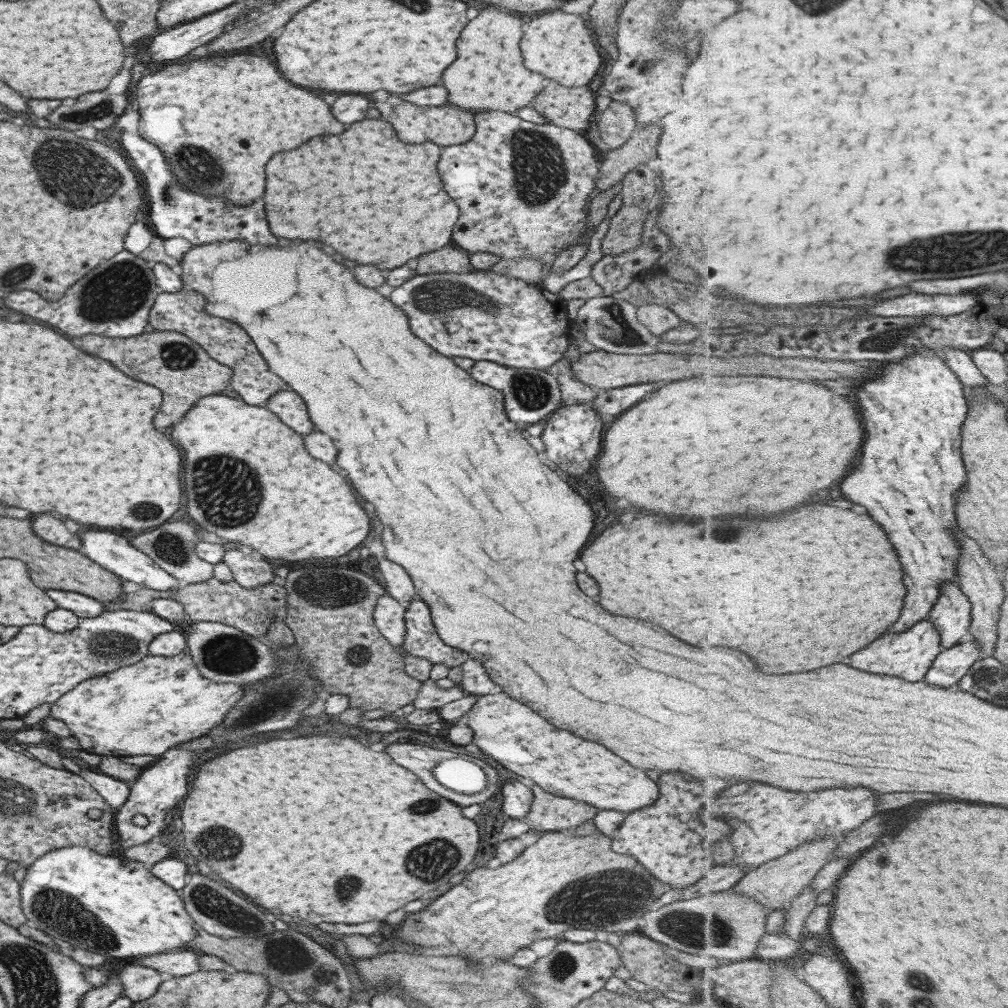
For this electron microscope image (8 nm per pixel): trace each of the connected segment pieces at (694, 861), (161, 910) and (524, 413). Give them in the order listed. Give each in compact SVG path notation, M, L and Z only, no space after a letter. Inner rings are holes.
M665 772L657 778L657 786L659 786L659 798L651 806L632 811L625 816L621 826L609 838L610 849L615 853L635 858L653 878L668 888L685 888L695 884L705 868L711 868L713 873L715 852L713 848L711 852L705 852L705 848L701 848L701 832L689 830L687 824L681 820L695 820L695 824L699 826L697 810L701 808L701 804L705 802L713 804L721 788L727 790L731 784L723 780L723 786L717 786L715 790L713 786L711 788L701 786L697 778L691 778L687 774ZM705 856L711 856L711 860L705 860Z
M65 846L57 850L50 850L28 866L19 888L21 910L27 922L43 931L45 934L48 934L50 937L59 938L59 940L71 944L74 948L98 953L107 958L154 956L185 950L186 944L192 942L197 936L196 930L194 929L194 921L184 909L183 901L180 899L180 896L177 895L176 890L171 888L168 884L165 884L162 880L155 878L141 863L124 860L121 855L115 853L101 856L85 846Z
M479 360L474 361L473 366L468 368L466 372L475 382L499 391L502 394L506 417L522 427L539 422L544 416L548 416L562 405L558 382L546 370L509 368L488 360Z

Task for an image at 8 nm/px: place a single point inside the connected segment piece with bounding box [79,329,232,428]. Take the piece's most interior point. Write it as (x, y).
(192, 374)

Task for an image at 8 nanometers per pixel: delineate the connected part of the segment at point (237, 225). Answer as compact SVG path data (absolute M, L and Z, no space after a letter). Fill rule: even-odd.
M125 132L121 136L121 146L129 158L133 168L139 172L139 176L145 182L147 198L149 198L149 222L148 226L153 234L158 235L161 239L167 238L184 238L192 245L211 244L212 242L223 242L224 240L239 240L247 244L265 244L265 246L275 246L277 238L271 236L265 214L263 214L263 200L251 202L247 208L239 208L237 205L231 205L225 198L203 197L191 193L187 186L178 184L167 170L161 152L143 140L136 132Z

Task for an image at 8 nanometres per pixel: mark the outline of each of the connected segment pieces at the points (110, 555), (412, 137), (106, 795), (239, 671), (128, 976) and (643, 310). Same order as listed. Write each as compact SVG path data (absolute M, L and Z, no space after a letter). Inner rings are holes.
M93 530L83 532L78 551L101 568L108 570L122 580L135 582L141 587L151 588L151 590L173 590L174 592L181 585L177 579L161 570L146 554L133 548L129 538L123 538L123 536L117 536L111 532L93 532Z
M391 94L385 102L375 104L381 118L393 126L397 138L405 144L419 144L419 142L433 142L440 148L451 145L461 145L467 142L474 133L474 115L456 106L443 104L441 106L413 106L401 102L395 94Z
M87 767L80 769L80 774L109 806L109 810L118 811L128 797L128 788L122 780Z
M191 622L184 629L186 651L201 676L215 683L234 683L239 686L261 683L269 677L275 677L280 670L272 648L268 648L254 637L232 626L220 622Z
M139 964L126 965L115 977L122 986L122 995L132 1003L149 998L161 982L159 972Z
M645 304L635 307L635 319L655 337L675 329L682 323L671 309L656 304Z

